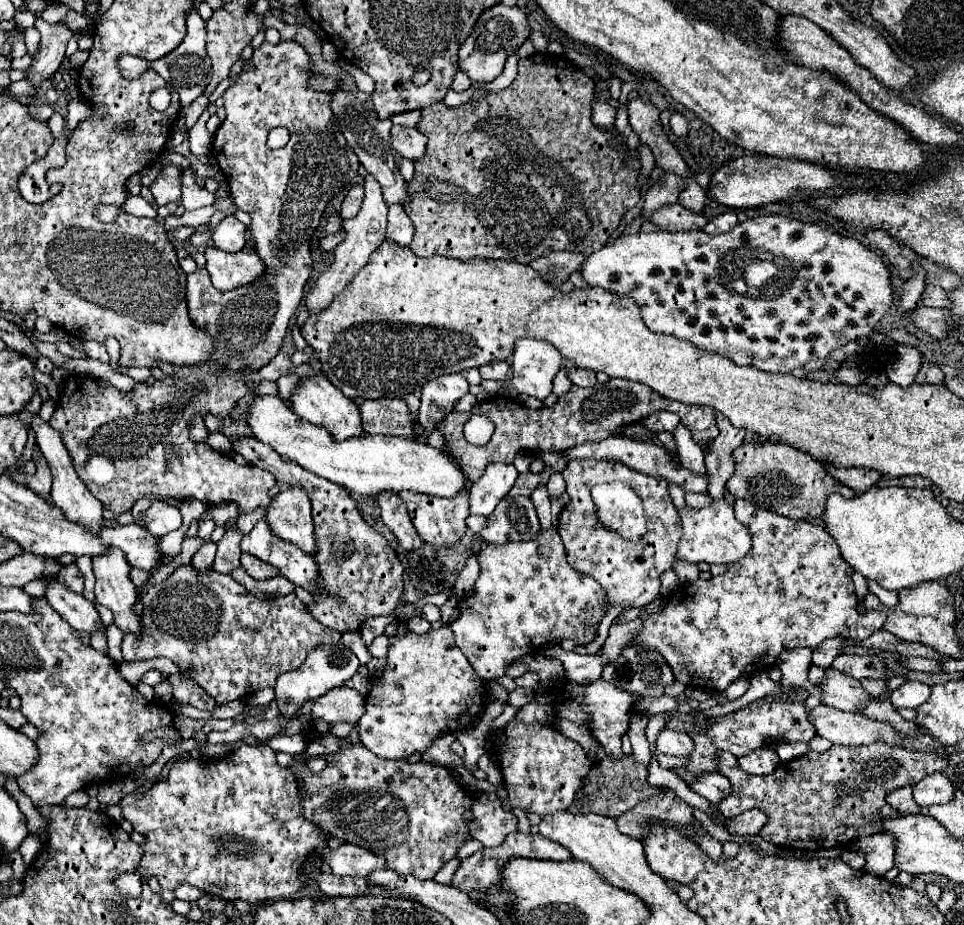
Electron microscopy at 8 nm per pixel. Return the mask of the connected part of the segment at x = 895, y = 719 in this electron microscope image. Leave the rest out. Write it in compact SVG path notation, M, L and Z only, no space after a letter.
M873 697L865 709L867 717L871 719L877 719L877 721L887 721L887 723L893 723L893 727L897 727L897 731L901 733L907 733L907 735L915 735L917 731L917 725L911 723L911 721L905 721L897 709L891 705L891 701L887 697Z

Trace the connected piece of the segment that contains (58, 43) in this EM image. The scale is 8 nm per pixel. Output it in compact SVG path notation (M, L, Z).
M41 17L35 21L35 29L41 33L39 53L33 63L25 69L27 81L37 89L43 81L51 79L65 57L65 47L73 37L73 31L65 23L47 23Z

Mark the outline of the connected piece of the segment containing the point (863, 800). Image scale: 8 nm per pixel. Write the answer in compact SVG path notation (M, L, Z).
M873 743L873 745L859 745L859 747L845 747L845 745L831 745L831 749L817 753L809 751L807 755L781 763L773 773L769 775L751 775L745 773L735 755L729 755L725 751L715 753L717 761L717 773L725 775L731 781L731 793L717 805L719 813L725 819L731 819L739 813L745 813L749 809L761 809L767 815L767 823L759 831L759 835L773 843L775 847L789 847L797 851L819 851L829 847L843 847L853 843L853 839L863 835L873 835L881 831L881 819L897 817L899 811L889 807L885 803L885 797L903 787L903 785L915 785L921 777L929 773L943 773L947 767L947 759L933 753L917 753L909 751L905 747L887 745L887 743Z

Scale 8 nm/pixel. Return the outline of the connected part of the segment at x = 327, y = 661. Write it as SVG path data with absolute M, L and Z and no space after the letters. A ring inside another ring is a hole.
M343 643L319 645L319 647L311 649L305 663L299 669L279 675L277 685L275 685L275 701L277 701L279 711L287 717L293 717L301 709L301 703L305 703L309 699L317 699L319 695L327 693L333 687L345 685L345 681L357 673L357 667L359 667L359 659Z

